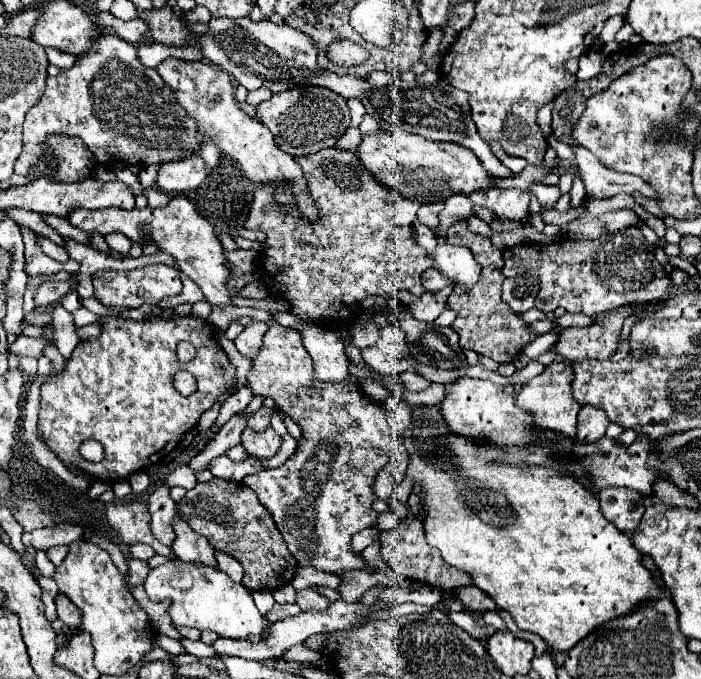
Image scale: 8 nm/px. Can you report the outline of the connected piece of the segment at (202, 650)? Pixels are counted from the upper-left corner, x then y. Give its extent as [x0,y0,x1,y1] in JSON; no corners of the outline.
[179,637,217,659]

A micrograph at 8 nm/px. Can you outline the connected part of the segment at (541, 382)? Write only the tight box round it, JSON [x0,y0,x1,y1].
[515,363,581,437]

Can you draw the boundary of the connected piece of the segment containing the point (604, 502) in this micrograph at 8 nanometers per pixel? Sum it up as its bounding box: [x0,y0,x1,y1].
[597,487,645,531]

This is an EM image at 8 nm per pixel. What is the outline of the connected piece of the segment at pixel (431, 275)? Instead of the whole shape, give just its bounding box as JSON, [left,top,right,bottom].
[423,267,447,291]

